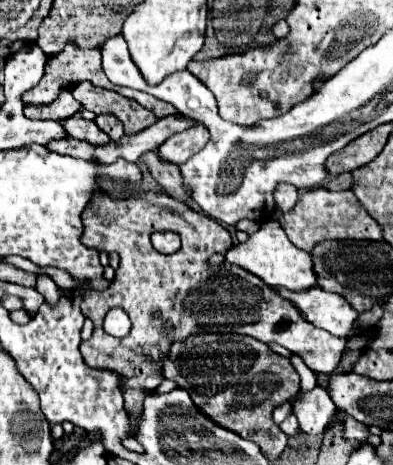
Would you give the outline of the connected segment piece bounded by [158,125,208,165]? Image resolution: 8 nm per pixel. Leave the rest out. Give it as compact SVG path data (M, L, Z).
M196 125L194 129L176 133L176 137L170 137L164 145L160 145L158 157L162 161L182 165L186 159L198 153L206 143L208 143L208 131L202 125Z

